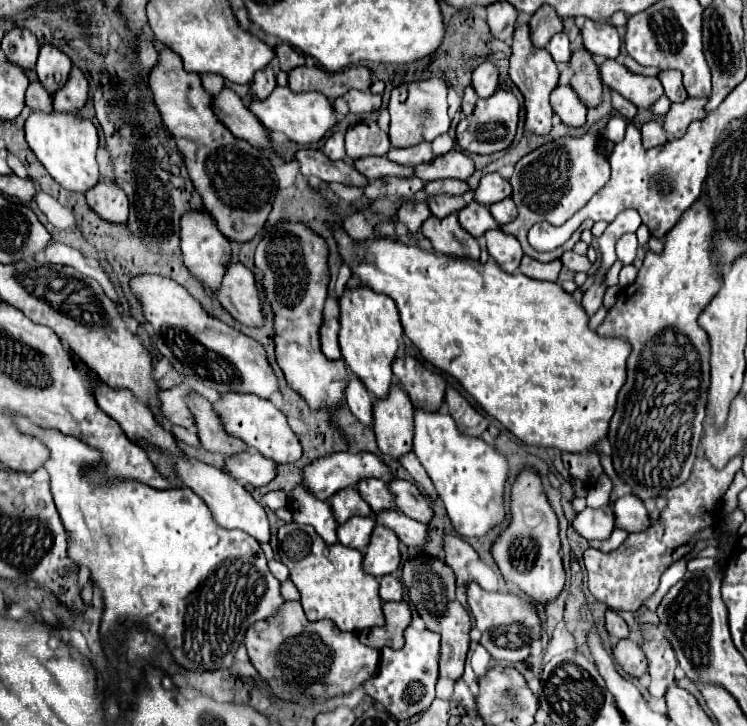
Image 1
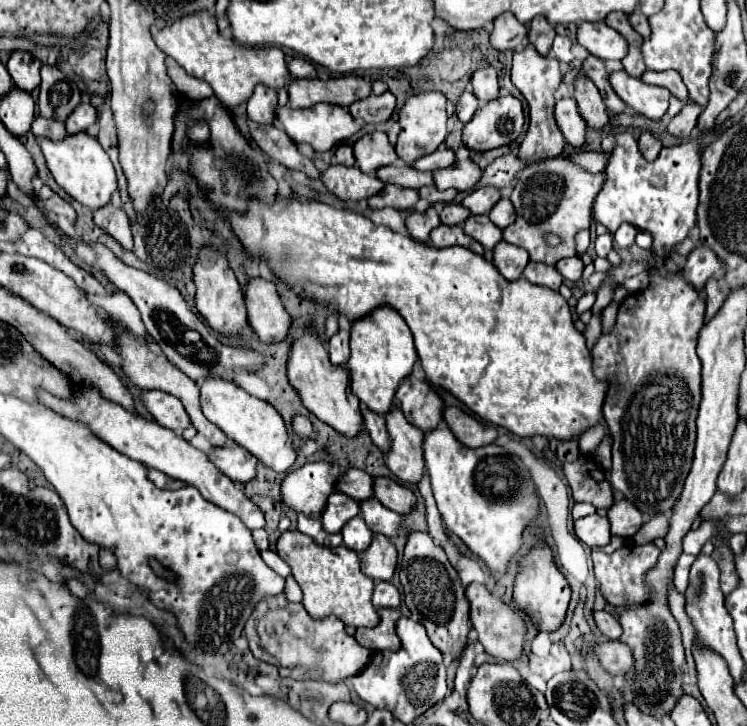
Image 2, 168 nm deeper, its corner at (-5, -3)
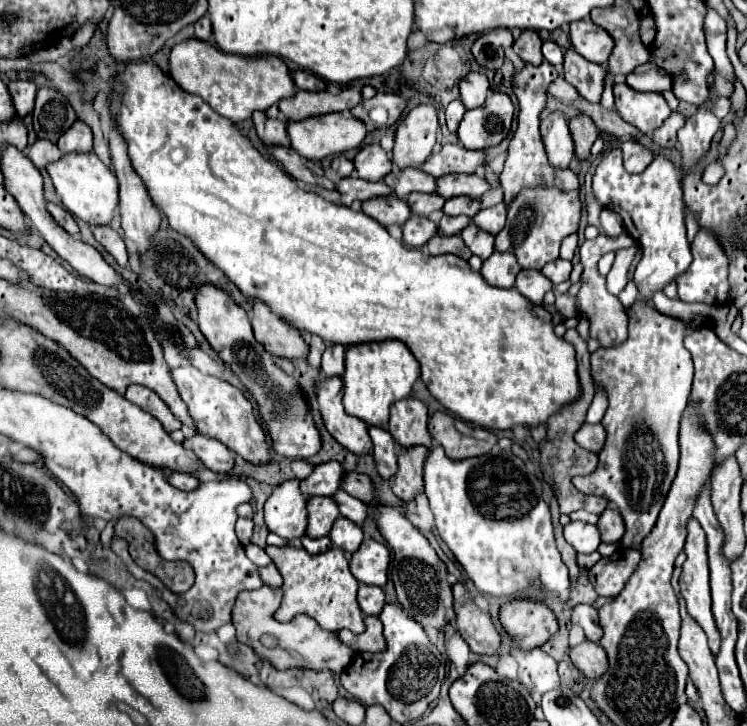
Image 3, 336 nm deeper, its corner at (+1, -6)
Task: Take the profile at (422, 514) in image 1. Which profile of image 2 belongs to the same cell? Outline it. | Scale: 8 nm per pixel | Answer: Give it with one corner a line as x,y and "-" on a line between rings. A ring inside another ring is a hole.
373,478
375,498
397,514
407,514
415,508
415,494
391,478

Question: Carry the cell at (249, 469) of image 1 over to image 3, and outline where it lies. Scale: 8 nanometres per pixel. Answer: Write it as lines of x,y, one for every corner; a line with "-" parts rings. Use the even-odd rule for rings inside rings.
197,433
185,439
183,447
191,449
205,463
205,467
215,473
229,473
235,467
235,455
213,437
205,437

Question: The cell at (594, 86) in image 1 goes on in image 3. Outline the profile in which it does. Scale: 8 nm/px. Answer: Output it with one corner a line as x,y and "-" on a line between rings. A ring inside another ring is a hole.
577,115
569,121
569,129
571,129
573,141
575,141
575,155
579,159
587,159
591,145
599,137
597,125
593,123
593,119
589,115

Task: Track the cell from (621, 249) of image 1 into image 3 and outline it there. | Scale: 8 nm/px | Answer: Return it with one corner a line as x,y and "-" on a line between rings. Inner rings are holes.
607,209
601,211
601,227
609,237
617,237
623,233
623,221
619,215
615,215
615,211
607,211

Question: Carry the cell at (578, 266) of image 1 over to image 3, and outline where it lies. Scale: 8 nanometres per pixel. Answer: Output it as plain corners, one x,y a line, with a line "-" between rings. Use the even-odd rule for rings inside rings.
555,259
555,261
547,263
541,271
543,271
545,277
549,277
557,285
557,283
563,283
563,281
569,279
569,275
571,275
571,261

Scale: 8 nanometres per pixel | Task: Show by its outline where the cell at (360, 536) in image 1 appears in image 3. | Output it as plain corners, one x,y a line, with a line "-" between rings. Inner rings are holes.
339,517
329,533
331,541
335,547
343,549
343,551
349,551
349,553
355,553
363,541
363,531
359,525
351,523
349,519
345,517

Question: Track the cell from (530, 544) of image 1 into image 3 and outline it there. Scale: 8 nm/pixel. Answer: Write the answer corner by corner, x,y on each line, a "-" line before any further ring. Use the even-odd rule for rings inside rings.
515,597
499,613
501,625
521,647
541,647
559,631
555,613
539,599

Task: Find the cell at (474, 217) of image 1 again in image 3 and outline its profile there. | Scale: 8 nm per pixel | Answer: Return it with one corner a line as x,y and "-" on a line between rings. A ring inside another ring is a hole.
469,221
469,225
461,231
461,239
473,251
473,255
479,255
481,259
487,259
495,251
493,235
483,231
483,229
479,229
473,221

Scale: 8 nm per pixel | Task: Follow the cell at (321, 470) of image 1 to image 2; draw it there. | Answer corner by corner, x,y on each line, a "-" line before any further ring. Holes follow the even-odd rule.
313,462
313,464
305,464
303,468
297,468
293,472
289,472
285,476
285,480
281,482
281,502
295,510
297,514
305,514
305,516
313,516
319,518
323,514
323,506
327,504
327,498
331,492
335,492
335,480
337,476
331,474
331,464
327,462

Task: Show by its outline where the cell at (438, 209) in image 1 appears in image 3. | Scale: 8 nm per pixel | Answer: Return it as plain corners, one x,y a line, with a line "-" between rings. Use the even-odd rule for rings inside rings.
443,215
439,223
439,235
457,235
463,227
467,227
467,223
469,223
469,217
465,215
459,215
459,217

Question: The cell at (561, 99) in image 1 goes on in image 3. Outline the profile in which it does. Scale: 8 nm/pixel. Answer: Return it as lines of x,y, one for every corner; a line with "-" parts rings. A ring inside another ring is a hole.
551,111
545,115
541,121
541,137
549,155
549,163
553,167
569,167
573,155
575,155
575,145
571,139
569,123
561,111

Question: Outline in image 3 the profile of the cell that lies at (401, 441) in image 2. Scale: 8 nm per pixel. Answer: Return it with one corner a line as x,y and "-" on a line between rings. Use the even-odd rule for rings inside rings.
415,445
415,447
399,447
397,461
399,469
391,479
393,493
403,499
411,501
415,493
423,489
423,463
427,457
427,447

